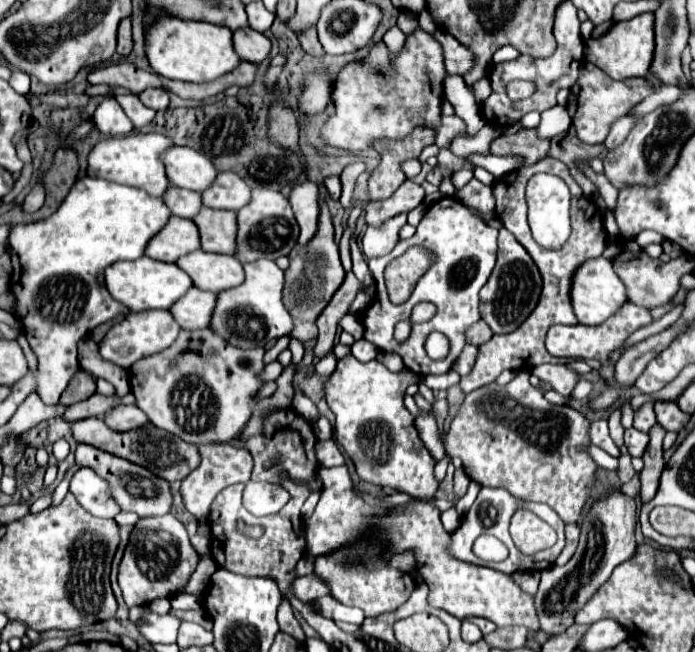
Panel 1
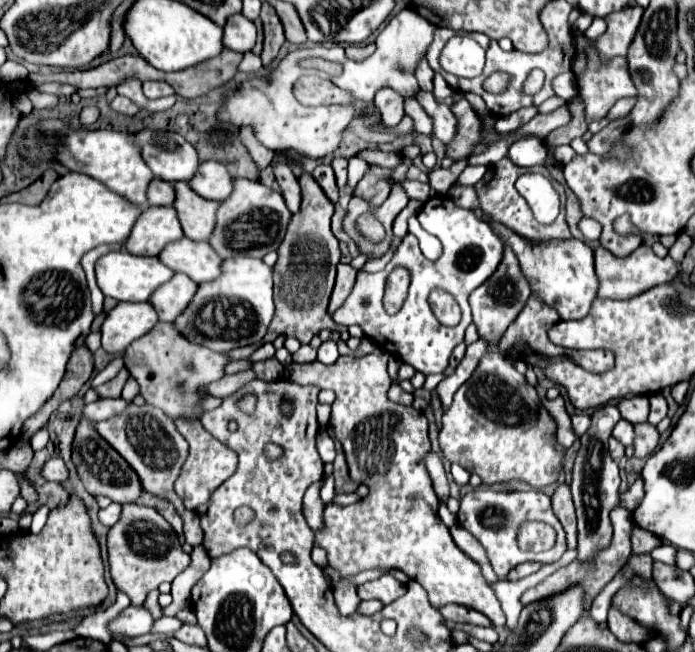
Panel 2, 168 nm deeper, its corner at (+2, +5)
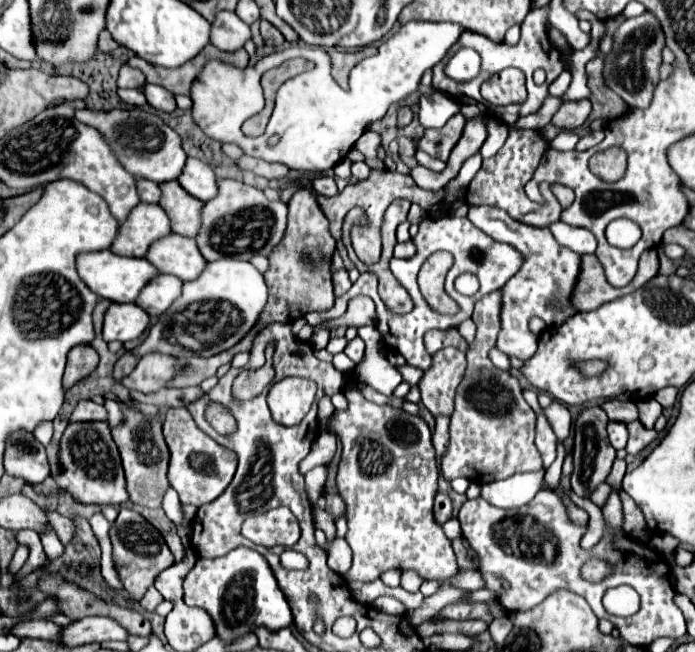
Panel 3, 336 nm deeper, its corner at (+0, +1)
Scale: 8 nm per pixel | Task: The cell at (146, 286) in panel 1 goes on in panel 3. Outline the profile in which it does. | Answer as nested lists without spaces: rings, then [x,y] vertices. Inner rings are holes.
[[[104,249],[104,251],[78,255],[78,275],[98,297],[110,299],[114,303],[134,303],[138,299],[140,291],[160,273],[148,259],[118,257],[110,249]]]

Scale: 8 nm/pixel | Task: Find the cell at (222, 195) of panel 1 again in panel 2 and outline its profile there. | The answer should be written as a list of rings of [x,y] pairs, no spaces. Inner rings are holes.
[[[202,161],[196,177],[192,177],[188,185],[204,199],[222,201],[232,193],[232,175],[226,165],[218,161]]]

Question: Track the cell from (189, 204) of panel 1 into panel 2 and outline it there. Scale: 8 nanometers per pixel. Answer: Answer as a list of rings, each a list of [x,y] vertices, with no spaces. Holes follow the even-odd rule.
[[[158,177],[148,185],[148,205],[172,205],[174,203],[174,185]]]

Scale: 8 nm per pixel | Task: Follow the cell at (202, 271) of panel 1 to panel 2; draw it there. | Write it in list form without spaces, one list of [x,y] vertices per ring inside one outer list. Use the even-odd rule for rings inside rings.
[[[188,237],[178,239],[178,243],[168,243],[158,259],[174,273],[184,273],[196,283],[216,279],[222,267],[222,259],[206,241],[192,241]]]

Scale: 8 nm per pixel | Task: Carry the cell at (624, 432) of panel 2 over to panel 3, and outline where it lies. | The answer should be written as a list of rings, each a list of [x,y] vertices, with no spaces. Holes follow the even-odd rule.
[[[610,421],[608,437],[610,437],[610,443],[612,443],[616,449],[624,449],[624,447],[626,447],[626,441],[628,441],[628,429],[626,429],[626,425],[616,423],[616,421]]]

